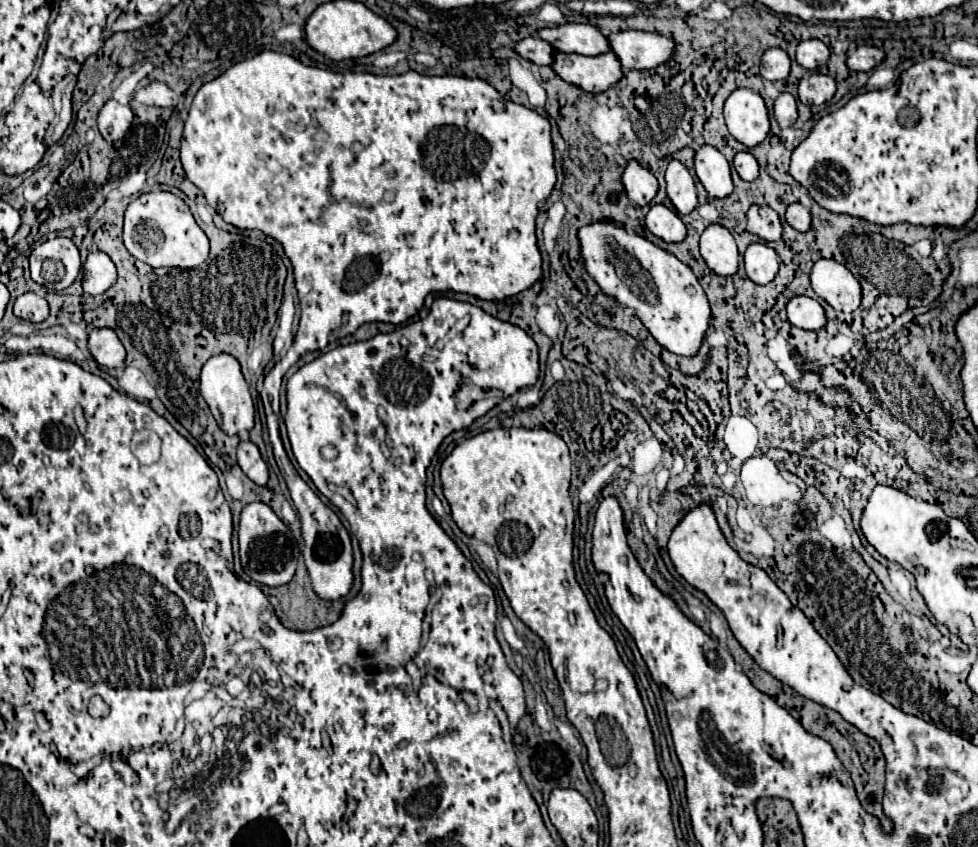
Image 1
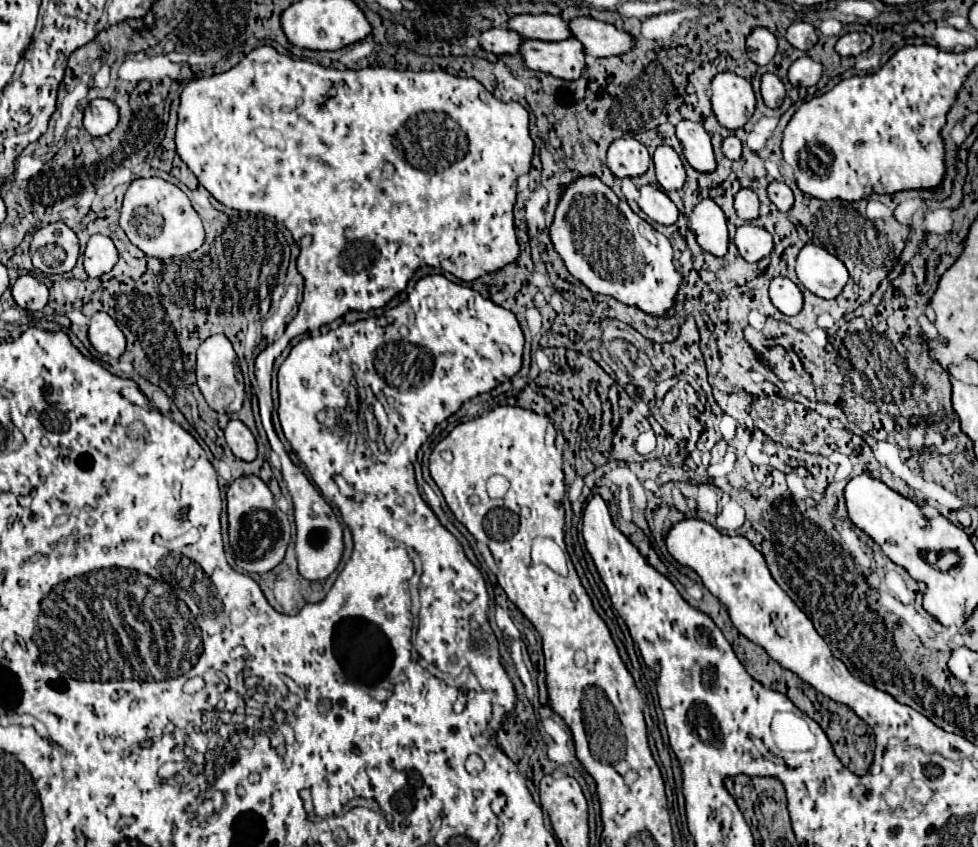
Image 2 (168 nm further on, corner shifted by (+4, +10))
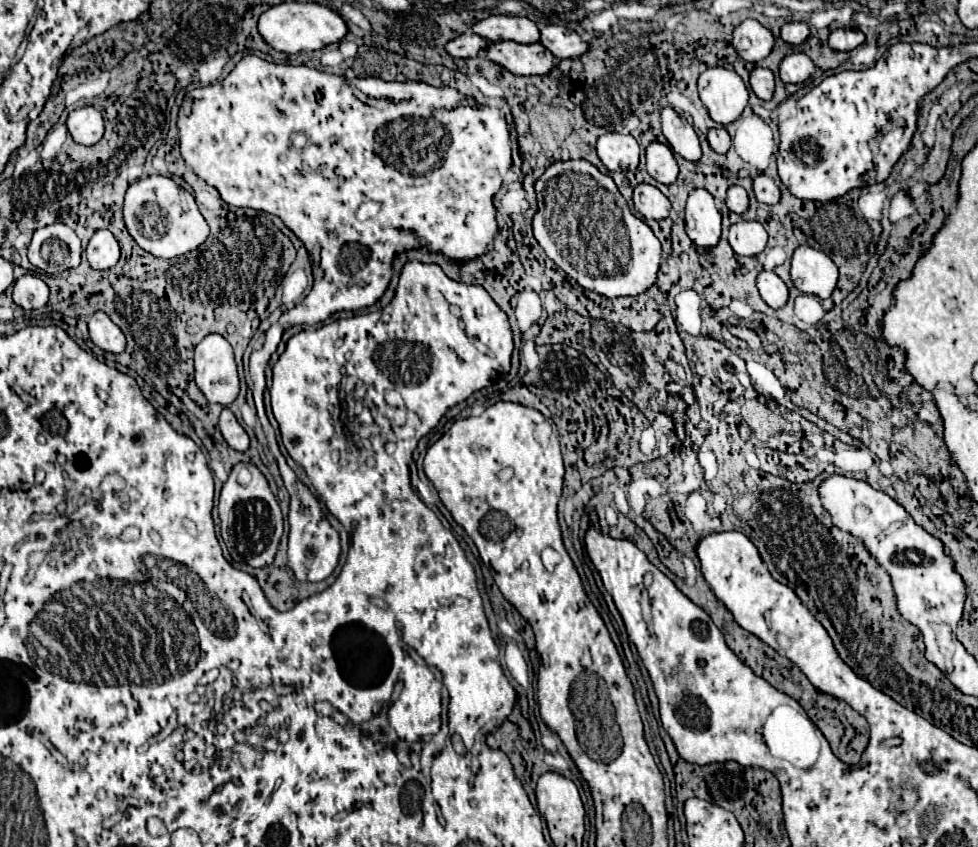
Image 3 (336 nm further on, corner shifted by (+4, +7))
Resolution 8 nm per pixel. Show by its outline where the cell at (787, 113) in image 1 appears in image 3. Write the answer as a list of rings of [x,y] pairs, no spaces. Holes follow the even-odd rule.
[[[755,67],[751,71],[751,89],[755,91],[755,95],[763,101],[771,101],[773,93],[775,93],[775,77],[769,69],[763,67]]]

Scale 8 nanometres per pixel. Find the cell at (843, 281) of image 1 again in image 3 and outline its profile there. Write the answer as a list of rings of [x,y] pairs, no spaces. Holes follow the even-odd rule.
[[[799,245],[791,259],[791,279],[801,293],[829,299],[837,287],[839,269],[825,253]]]

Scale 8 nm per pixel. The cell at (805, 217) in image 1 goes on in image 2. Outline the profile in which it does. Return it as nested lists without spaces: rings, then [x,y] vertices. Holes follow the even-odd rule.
[[[771,182],[767,186],[767,196],[781,212],[791,210],[791,206],[793,206],[793,192],[785,182]]]

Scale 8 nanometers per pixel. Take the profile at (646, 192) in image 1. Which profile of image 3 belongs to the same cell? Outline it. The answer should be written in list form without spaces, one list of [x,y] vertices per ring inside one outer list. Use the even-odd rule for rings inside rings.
[[[605,133],[597,141],[597,153],[609,171],[635,171],[639,167],[639,143],[629,133]]]

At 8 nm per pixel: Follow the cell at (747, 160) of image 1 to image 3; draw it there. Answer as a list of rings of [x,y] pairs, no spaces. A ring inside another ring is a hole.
[[[723,127],[709,129],[707,141],[709,141],[711,149],[713,149],[715,153],[719,153],[719,155],[725,155],[725,153],[731,149],[731,137],[729,137],[729,133],[727,133]]]

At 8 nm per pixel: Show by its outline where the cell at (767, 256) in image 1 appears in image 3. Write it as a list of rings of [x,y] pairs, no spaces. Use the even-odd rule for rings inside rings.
[[[739,221],[729,229],[729,245],[737,255],[755,257],[767,245],[767,231],[757,221]]]

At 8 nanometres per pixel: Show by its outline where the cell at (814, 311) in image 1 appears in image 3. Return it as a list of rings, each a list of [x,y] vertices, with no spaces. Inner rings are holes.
[[[761,271],[759,277],[757,277],[757,287],[759,287],[759,293],[761,293],[763,301],[769,307],[781,309],[781,307],[787,305],[787,301],[789,301],[789,289],[779,279],[779,275],[775,275],[773,271]]]

